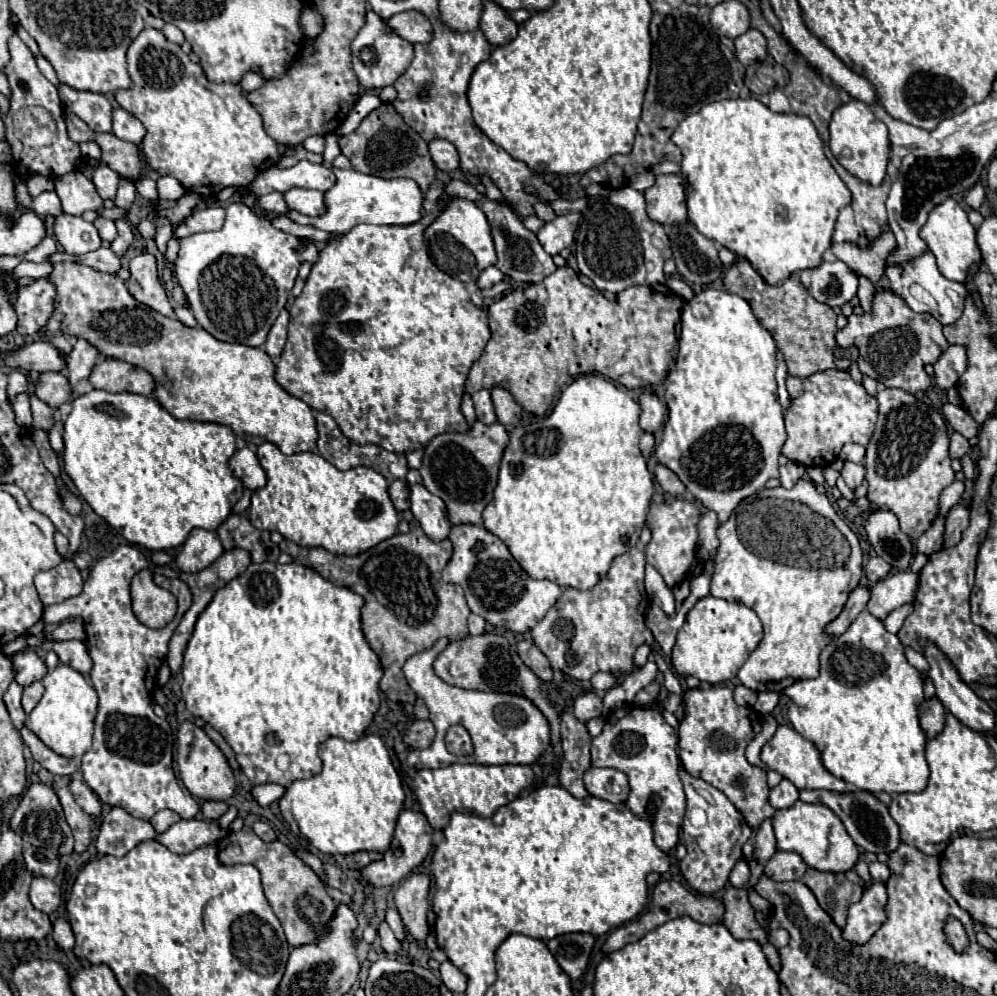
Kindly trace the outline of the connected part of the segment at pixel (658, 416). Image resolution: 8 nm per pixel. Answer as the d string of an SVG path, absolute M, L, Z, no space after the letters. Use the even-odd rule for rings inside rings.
M651 390L641 392L639 404L641 404L641 410L643 410L641 428L647 430L647 432L657 432L657 428L663 424L663 418L665 418L665 404Z

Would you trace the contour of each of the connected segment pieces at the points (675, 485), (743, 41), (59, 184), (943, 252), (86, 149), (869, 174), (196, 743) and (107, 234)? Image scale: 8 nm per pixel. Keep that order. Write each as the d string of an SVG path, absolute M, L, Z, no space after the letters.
M657 464L657 468L655 468L655 478L657 478L659 486L661 486L665 492L669 492L671 496L681 496L681 494L685 494L683 482L681 482L669 468L665 468L663 464Z
M747 30L739 38L735 38L735 54L743 66L749 66L753 62L763 62L767 56L765 36L759 30Z
M69 172L55 180L55 192L61 198L63 212L81 216L87 210L101 212L103 200L95 190L95 184L83 172Z
M953 198L945 200L943 204L939 204L939 206L929 214L927 224L921 228L921 238L927 242L929 250L935 254L939 272L941 272L947 280L965 284L965 282L967 282L967 272L969 272L969 268L981 264L981 252L979 252L977 242L975 242L975 228L973 228L971 222L967 220L965 210L963 210Z
M83 142L81 144L81 154L83 158L89 158L89 160L99 160L101 158L101 148L97 142Z
M851 100L849 104L839 106L833 112L833 118L831 118L831 124L829 124L829 132L831 132L829 148L831 148L833 156L839 160L839 164L849 174L853 174L859 180L865 180L865 182L869 182L873 186L883 182L885 170L887 170L887 162L889 162L889 154L891 154L889 134L887 134L887 126L873 116L871 108L865 102Z
M183 722L177 732L177 766L179 776L185 788L195 796L203 800L229 800L235 792L235 778L227 764L227 758L223 752L213 744L213 740L205 734L203 728L195 726L193 722Z
M97 216L95 228L99 230L101 240L109 240L109 242L111 242L111 240L115 240L115 236L117 236L115 222L113 222L113 220L107 220L107 218L103 218L103 216Z

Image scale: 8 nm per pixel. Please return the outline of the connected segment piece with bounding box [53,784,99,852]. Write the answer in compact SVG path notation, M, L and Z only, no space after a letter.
M53 784L65 814L65 819L71 830L73 830L73 838L75 838L75 852L85 852L87 846L91 844L93 838L93 828L99 826L99 820L95 816L85 814L81 807L73 800L73 794L69 792L69 786L57 786Z

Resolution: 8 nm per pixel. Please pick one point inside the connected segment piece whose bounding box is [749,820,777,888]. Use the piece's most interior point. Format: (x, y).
(765, 846)

